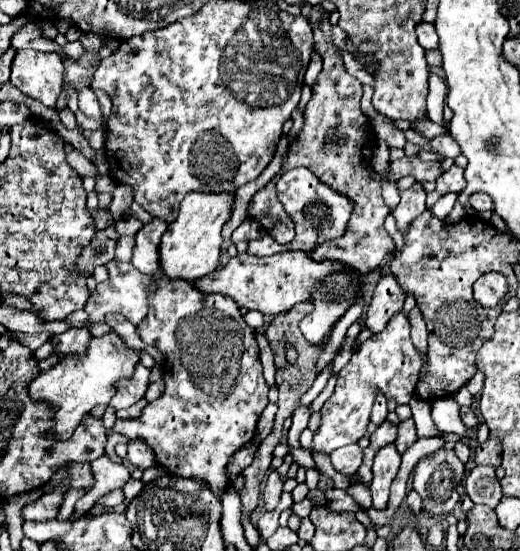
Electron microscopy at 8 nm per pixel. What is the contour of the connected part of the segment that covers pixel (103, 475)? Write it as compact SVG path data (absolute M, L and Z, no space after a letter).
M103 454L101 458L93 460L91 462L91 468L93 468L93 476L95 476L95 486L89 488L89 492L77 502L75 506L75 512L71 516L71 522L79 520L79 516L85 516L91 506L101 498L105 496L107 492L111 490L117 490L117 488L123 488L123 484L131 478L129 470L123 466L123 464L115 464L109 454Z

